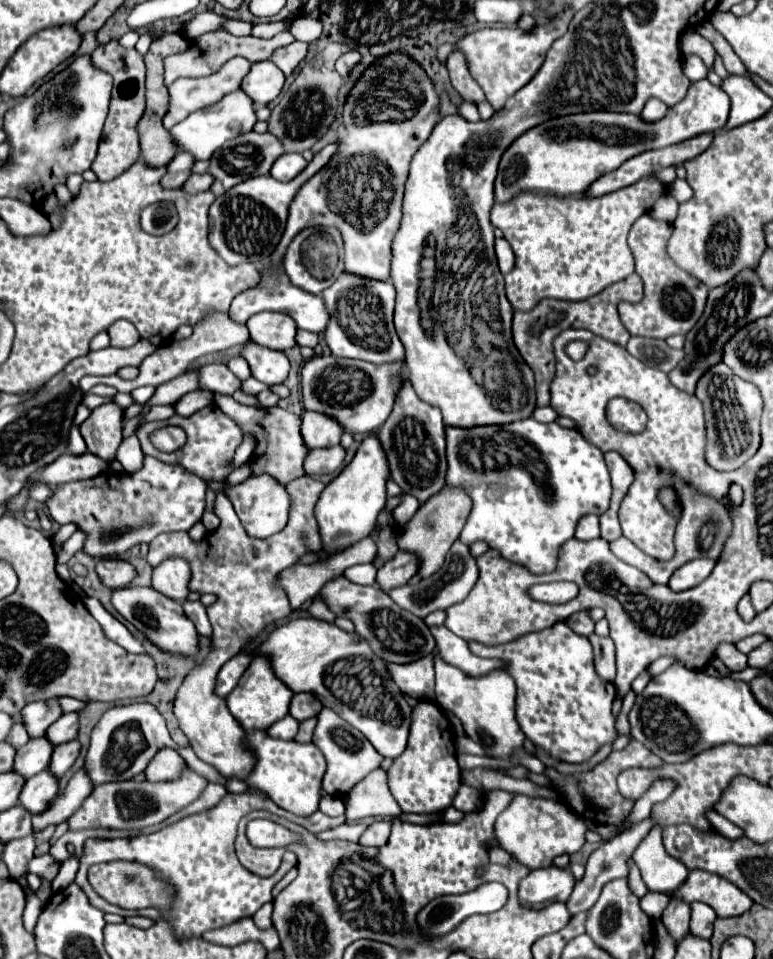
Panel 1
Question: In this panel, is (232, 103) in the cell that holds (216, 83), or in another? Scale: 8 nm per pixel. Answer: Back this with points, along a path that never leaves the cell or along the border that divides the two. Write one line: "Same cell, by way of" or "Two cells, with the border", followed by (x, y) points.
Two cells, with the border (169, 131), (175, 124), (185, 120), (189, 114), (217, 103), (223, 96), (240, 89)

